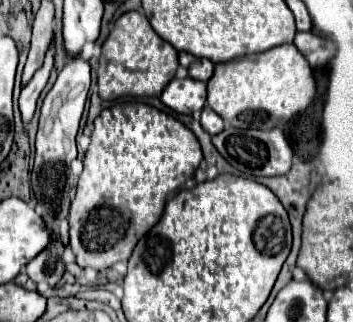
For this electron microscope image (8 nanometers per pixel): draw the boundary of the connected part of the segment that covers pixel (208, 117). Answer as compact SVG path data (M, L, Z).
M205 106L203 112L201 112L201 126L203 126L205 132L209 132L213 136L213 134L219 134L219 130L225 128L225 122L219 114L215 114L209 106Z

